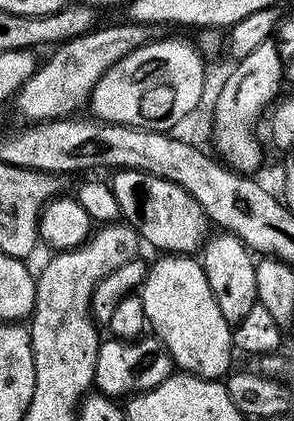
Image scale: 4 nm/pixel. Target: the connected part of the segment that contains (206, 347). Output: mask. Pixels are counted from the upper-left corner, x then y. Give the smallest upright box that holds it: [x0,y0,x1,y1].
[138,253,233,380]

